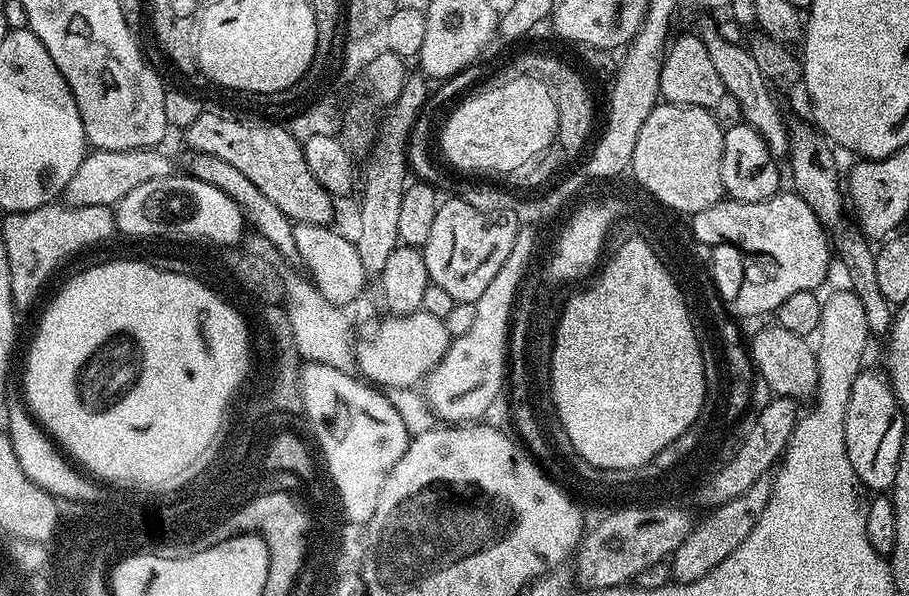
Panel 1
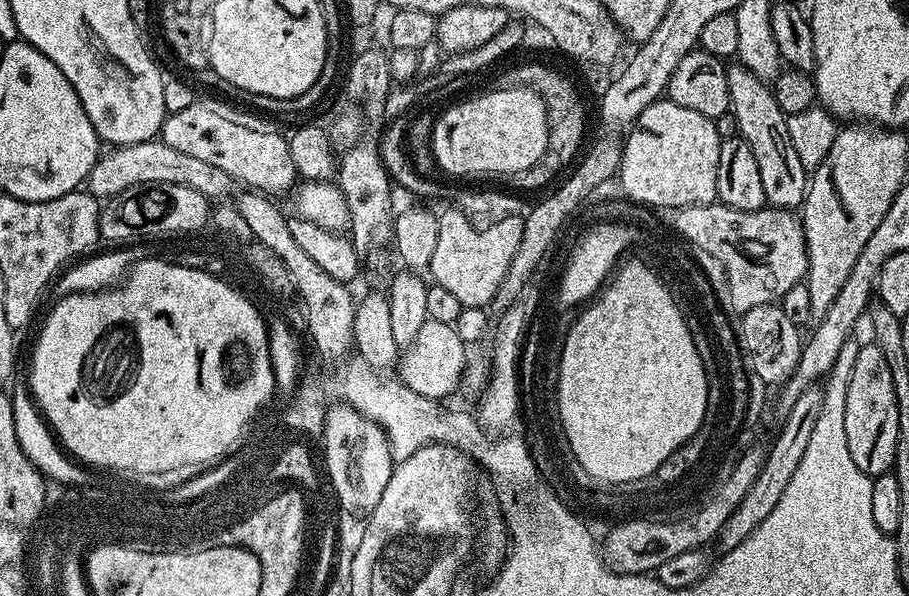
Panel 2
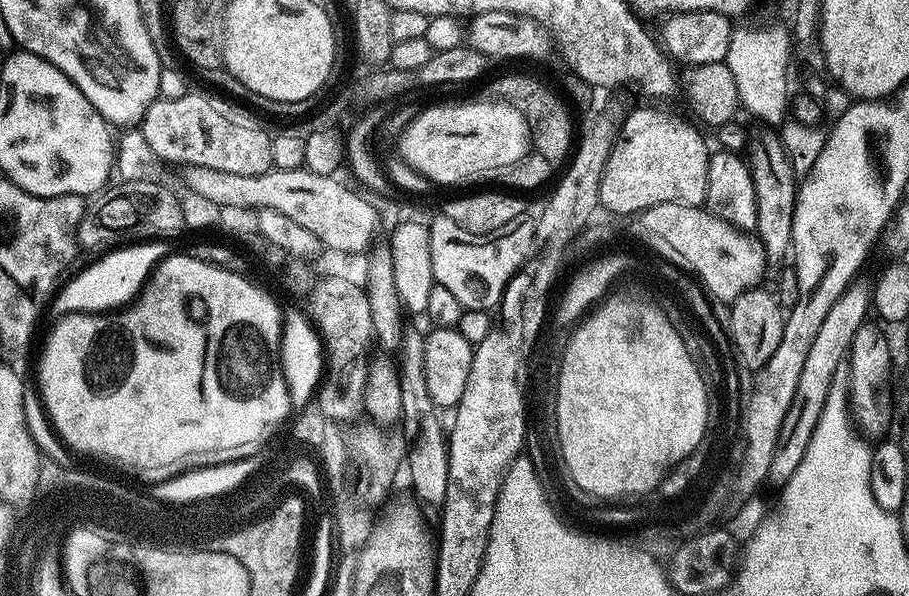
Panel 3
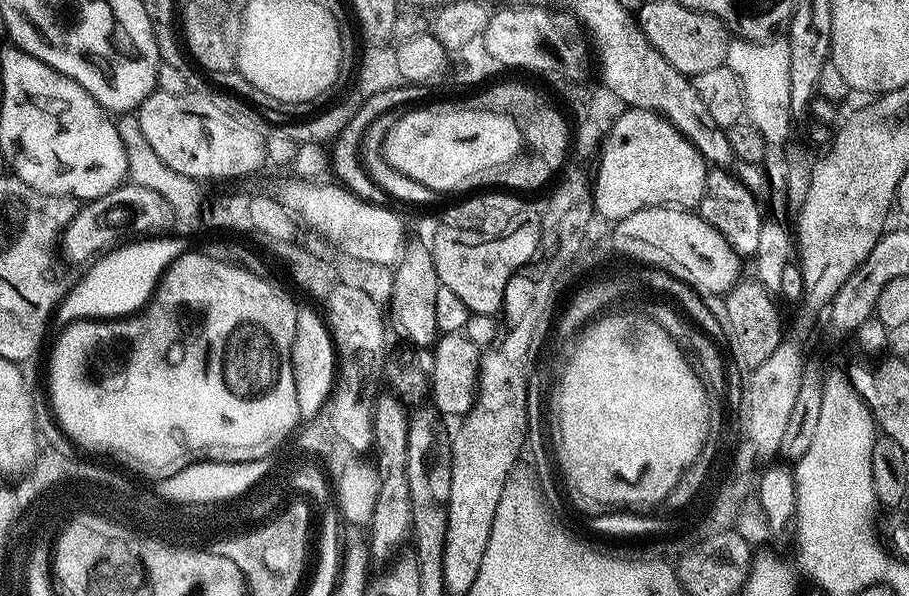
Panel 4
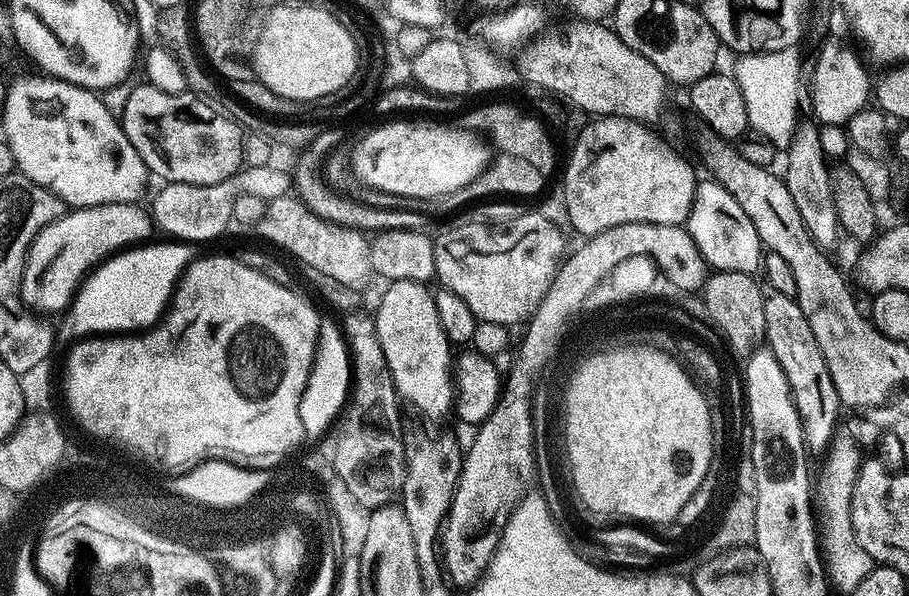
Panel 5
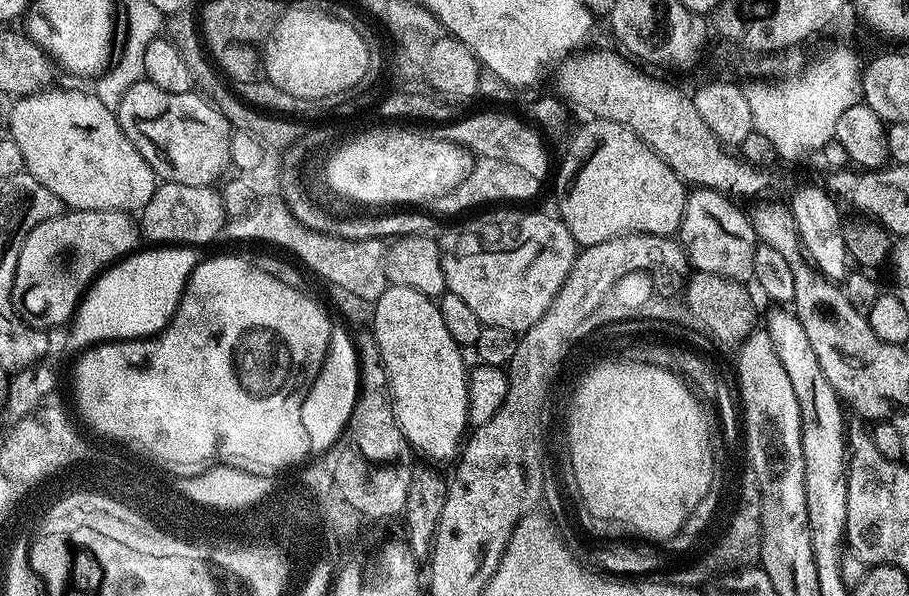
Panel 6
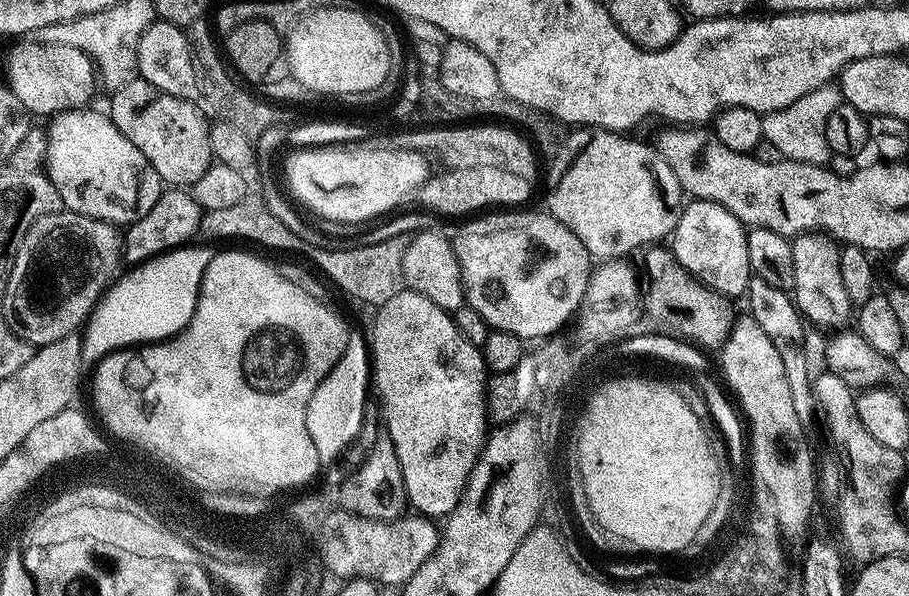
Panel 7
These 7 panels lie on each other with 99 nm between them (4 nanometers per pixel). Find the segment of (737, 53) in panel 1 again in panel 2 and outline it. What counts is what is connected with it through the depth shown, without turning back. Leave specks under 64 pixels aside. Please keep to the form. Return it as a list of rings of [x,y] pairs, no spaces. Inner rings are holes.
[[[732,63],[727,65],[728,77],[726,78],[726,86],[730,86],[730,110],[738,122],[738,135],[748,143],[750,150],[754,150],[754,159],[758,162],[758,174],[762,178],[762,190],[766,190],[768,204],[773,208],[785,210],[799,209],[804,203],[804,194],[808,191],[810,172],[803,168],[801,159],[798,158],[797,151],[790,142],[787,115],[779,108],[773,89],[765,80],[758,78],[743,64]]]

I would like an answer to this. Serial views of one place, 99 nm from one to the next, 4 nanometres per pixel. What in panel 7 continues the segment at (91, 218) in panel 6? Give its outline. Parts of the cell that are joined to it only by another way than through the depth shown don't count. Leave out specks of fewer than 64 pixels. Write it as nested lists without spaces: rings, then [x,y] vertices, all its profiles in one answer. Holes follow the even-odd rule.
[[[67,210],[40,216],[32,223],[30,230],[24,236],[24,241],[20,244],[18,251],[16,251],[16,261],[12,264],[11,274],[8,275],[6,290],[2,293],[2,300],[4,300],[2,315],[6,318],[8,325],[14,330],[14,334],[18,334],[27,344],[41,346],[58,342],[59,339],[65,339],[67,335],[75,333],[88,319],[97,301],[103,296],[109,285],[113,283],[114,277],[117,275],[116,267],[119,264],[122,264],[122,232],[117,225],[109,224],[106,220],[95,220],[89,216],[83,216],[77,212],[69,212]]]

